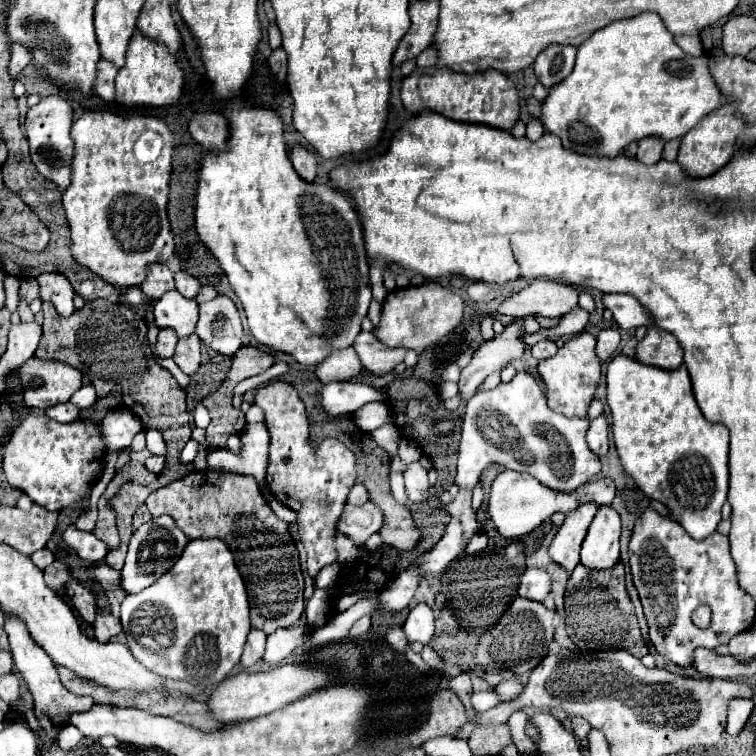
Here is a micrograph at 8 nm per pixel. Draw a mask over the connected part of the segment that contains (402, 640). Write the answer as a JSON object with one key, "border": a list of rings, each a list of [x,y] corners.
{"border":[[[393,628],[393,630],[389,630],[387,634],[385,634],[385,638],[387,638],[387,642],[397,650],[397,652],[401,652],[401,654],[405,654],[405,648],[407,648],[407,638],[405,638],[405,632],[401,630],[401,628]]]}

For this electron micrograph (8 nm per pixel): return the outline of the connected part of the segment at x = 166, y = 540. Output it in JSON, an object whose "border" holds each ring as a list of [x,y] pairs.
{"border":[[[159,516],[159,518],[151,518],[149,522],[141,524],[129,542],[129,550],[127,550],[127,560],[125,566],[121,570],[123,576],[123,588],[133,594],[139,592],[147,586],[153,584],[153,580],[157,580],[163,572],[167,572],[175,560],[179,558],[179,554],[183,552],[185,544],[187,544],[187,536],[175,526],[175,520],[171,516]]]}

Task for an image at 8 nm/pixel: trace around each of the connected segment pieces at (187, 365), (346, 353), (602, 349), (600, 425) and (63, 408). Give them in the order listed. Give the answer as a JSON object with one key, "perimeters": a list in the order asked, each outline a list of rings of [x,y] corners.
{"perimeters":[[[[195,334],[187,336],[187,338],[181,338],[177,342],[177,350],[173,354],[173,360],[177,362],[177,366],[187,374],[187,376],[193,376],[199,366],[201,366],[201,356],[199,356],[199,338]]],[[[347,348],[343,352],[333,352],[327,360],[323,360],[317,366],[317,378],[323,384],[351,380],[357,374],[359,374],[359,360],[353,348]]],[[[603,330],[597,336],[597,356],[599,356],[599,360],[605,362],[615,352],[617,346],[619,346],[619,332],[617,330]]],[[[599,414],[595,420],[591,420],[591,426],[587,430],[587,444],[597,454],[603,456],[609,448],[609,422],[607,414]]],[[[57,404],[57,406],[51,406],[47,408],[47,416],[51,420],[57,420],[57,422],[75,422],[79,420],[79,408],[75,408],[73,404]]]]}

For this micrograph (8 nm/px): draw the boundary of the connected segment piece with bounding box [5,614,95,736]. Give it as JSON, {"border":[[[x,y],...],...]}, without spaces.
{"border":[[[5,614],[5,632],[9,636],[11,642],[11,654],[13,654],[13,662],[17,666],[17,670],[21,672],[23,680],[27,682],[33,700],[35,700],[35,716],[41,724],[41,728],[47,732],[47,736],[57,736],[59,730],[67,724],[67,714],[71,712],[85,712],[89,710],[95,702],[89,696],[77,696],[73,692],[69,692],[57,674],[57,666],[53,664],[53,660],[47,656],[47,652],[43,652],[43,648],[39,648],[39,644],[35,644],[35,640],[31,638],[31,634],[27,634],[27,626],[23,624],[23,620],[19,620],[19,616],[7,616]]]}

